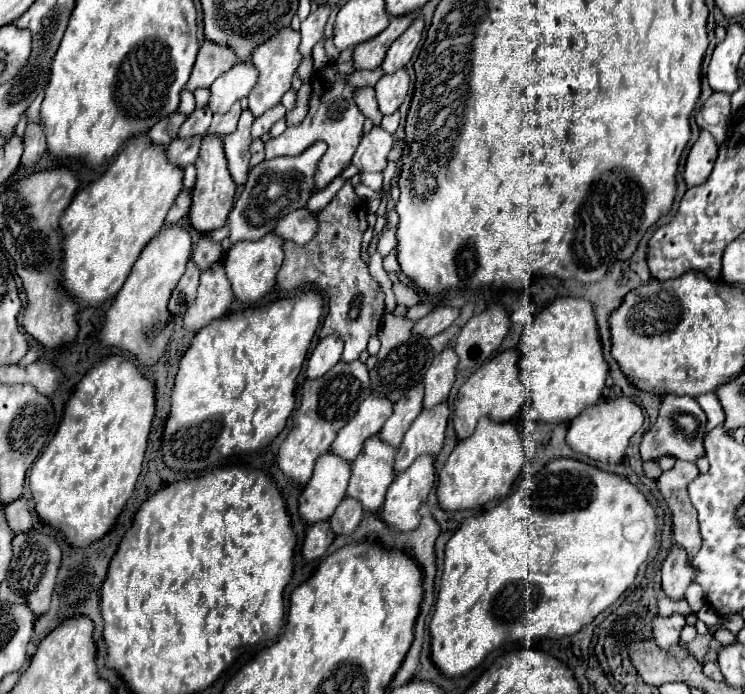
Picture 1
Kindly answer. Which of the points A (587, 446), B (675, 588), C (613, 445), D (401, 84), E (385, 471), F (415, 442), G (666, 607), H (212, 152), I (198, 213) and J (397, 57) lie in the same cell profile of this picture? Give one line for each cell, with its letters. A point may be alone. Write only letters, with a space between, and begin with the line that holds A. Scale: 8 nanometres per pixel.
A C
B
D
E
F
G
H I
J

